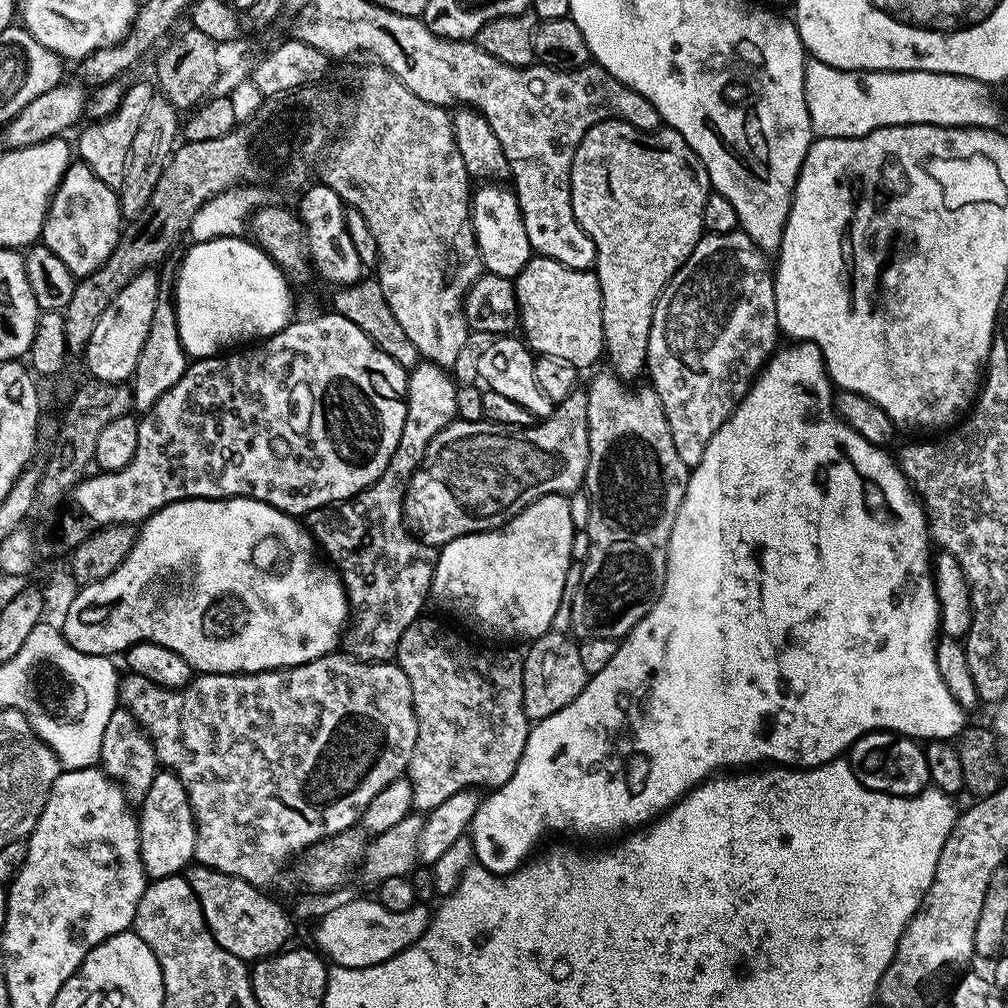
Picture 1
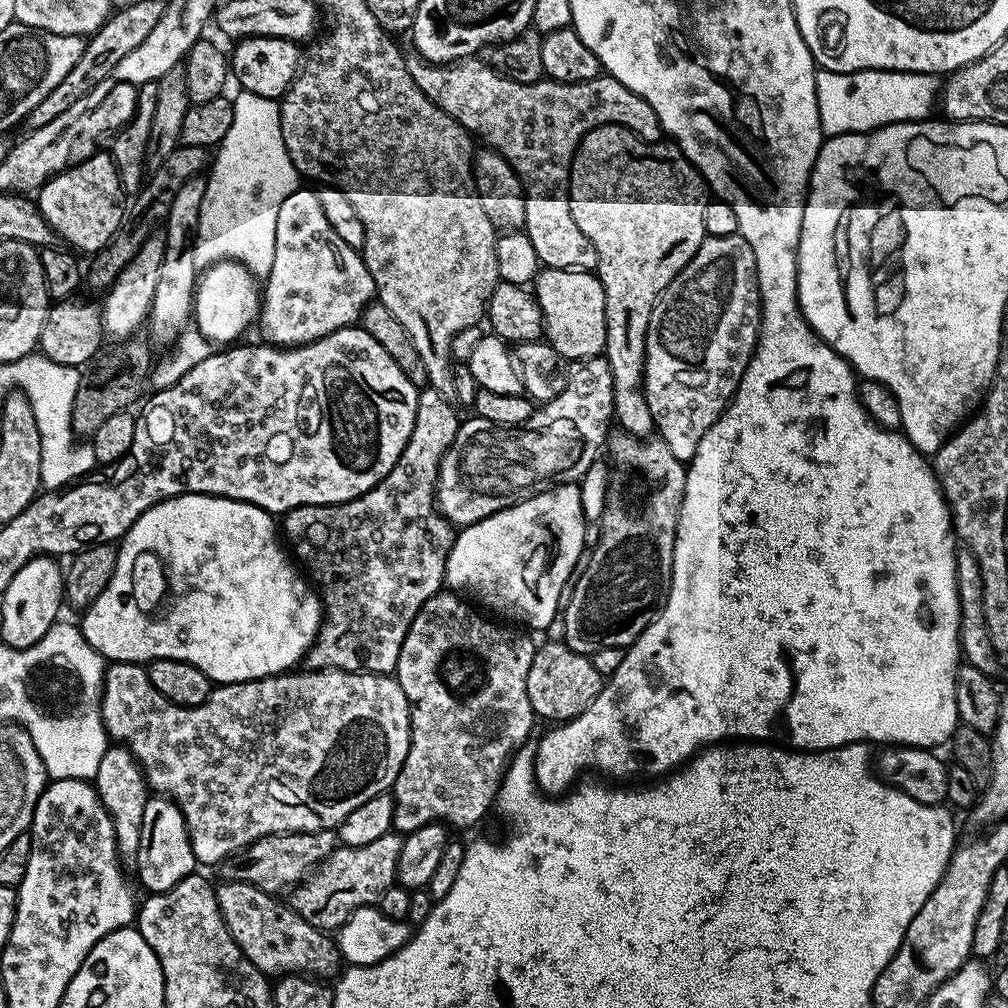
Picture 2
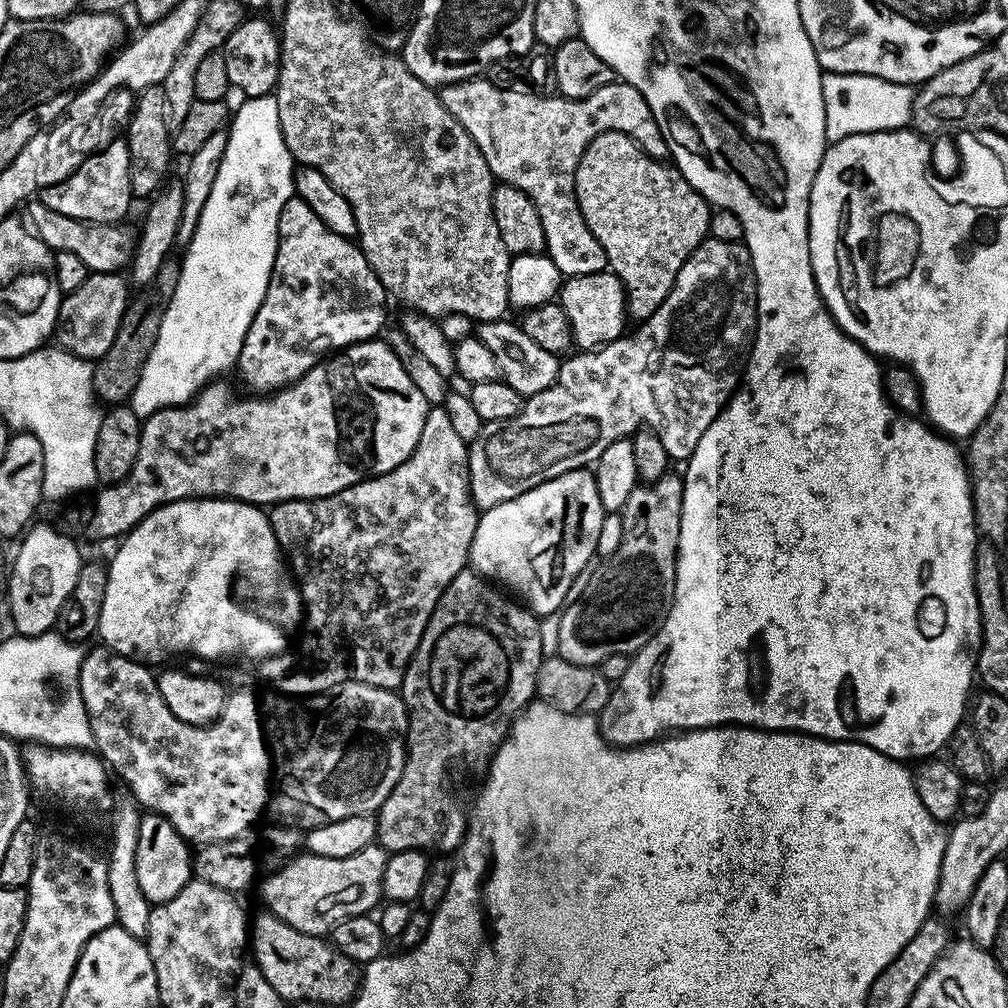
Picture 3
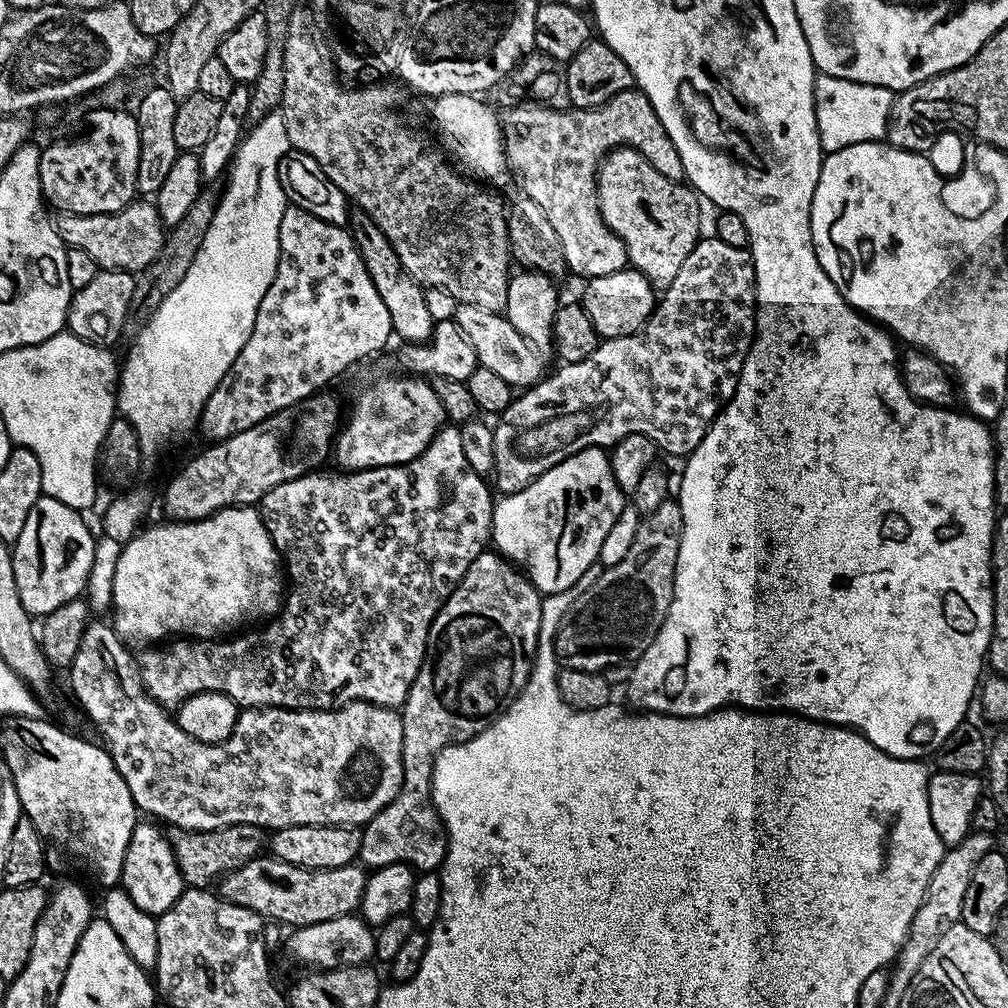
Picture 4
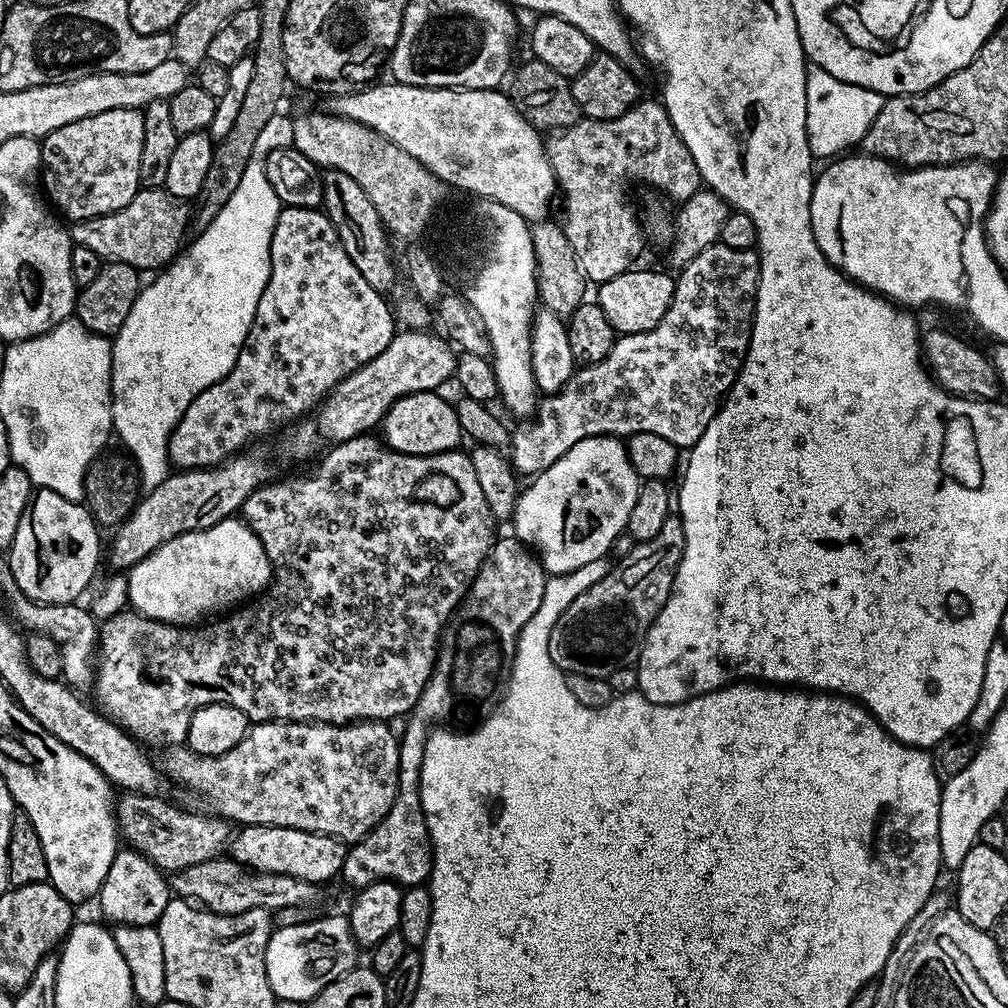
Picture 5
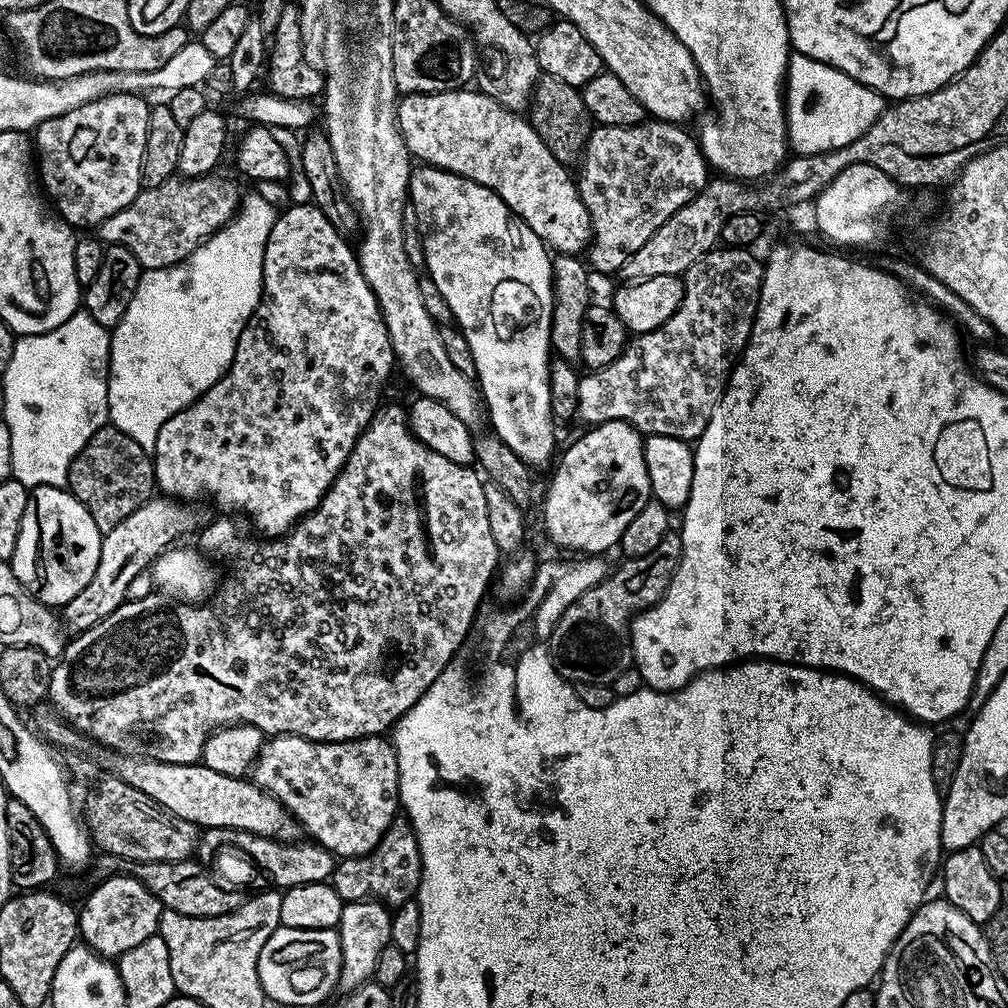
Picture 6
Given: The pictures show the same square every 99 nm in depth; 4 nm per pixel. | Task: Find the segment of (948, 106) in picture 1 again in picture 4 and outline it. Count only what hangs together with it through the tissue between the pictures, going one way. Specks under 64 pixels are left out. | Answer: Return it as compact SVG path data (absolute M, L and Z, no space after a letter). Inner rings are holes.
M817 75L814 82L814 110L821 149L825 153L837 152L858 142L883 141L888 131L888 115L893 99L894 93L882 86Z

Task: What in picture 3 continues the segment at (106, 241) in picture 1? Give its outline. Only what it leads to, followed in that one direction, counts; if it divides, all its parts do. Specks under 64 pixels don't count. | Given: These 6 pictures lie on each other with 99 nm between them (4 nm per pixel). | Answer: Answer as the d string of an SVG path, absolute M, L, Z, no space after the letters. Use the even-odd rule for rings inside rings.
M115 138L93 152L64 181L41 187L38 198L50 206L50 210L58 210L58 214L66 214L66 218L85 220L87 224L114 224L123 221L128 207L134 203L127 139Z

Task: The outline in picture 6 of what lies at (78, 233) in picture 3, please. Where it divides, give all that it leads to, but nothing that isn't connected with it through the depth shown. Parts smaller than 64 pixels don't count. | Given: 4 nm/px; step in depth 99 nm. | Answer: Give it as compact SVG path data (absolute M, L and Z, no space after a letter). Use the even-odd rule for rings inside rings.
M220 175L173 178L162 182L162 186L144 188L130 206L99 221L99 239L105 245L126 246L144 270L169 268L182 262L199 244L232 221L238 211L242 192L236 189L234 181Z

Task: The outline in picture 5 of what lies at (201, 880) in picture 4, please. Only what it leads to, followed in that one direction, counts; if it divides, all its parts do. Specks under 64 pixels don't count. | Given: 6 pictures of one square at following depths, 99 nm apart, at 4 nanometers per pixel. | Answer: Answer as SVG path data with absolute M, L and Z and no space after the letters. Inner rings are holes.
M124 794L115 801L116 827L123 843L135 852L141 852L154 867L165 874L198 866L198 862L215 860L229 847L234 828L229 821L215 815L199 816L196 812L183 812L159 795L142 796Z

